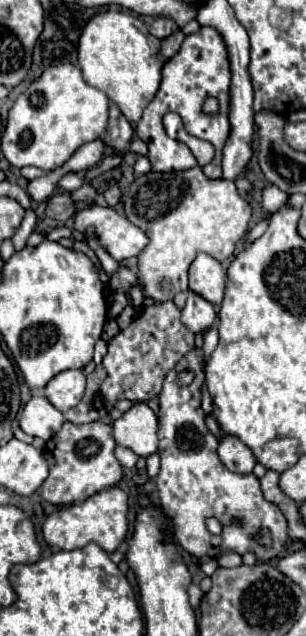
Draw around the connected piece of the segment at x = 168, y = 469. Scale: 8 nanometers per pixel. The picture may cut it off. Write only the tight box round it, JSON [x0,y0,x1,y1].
[154,348,288,560]

